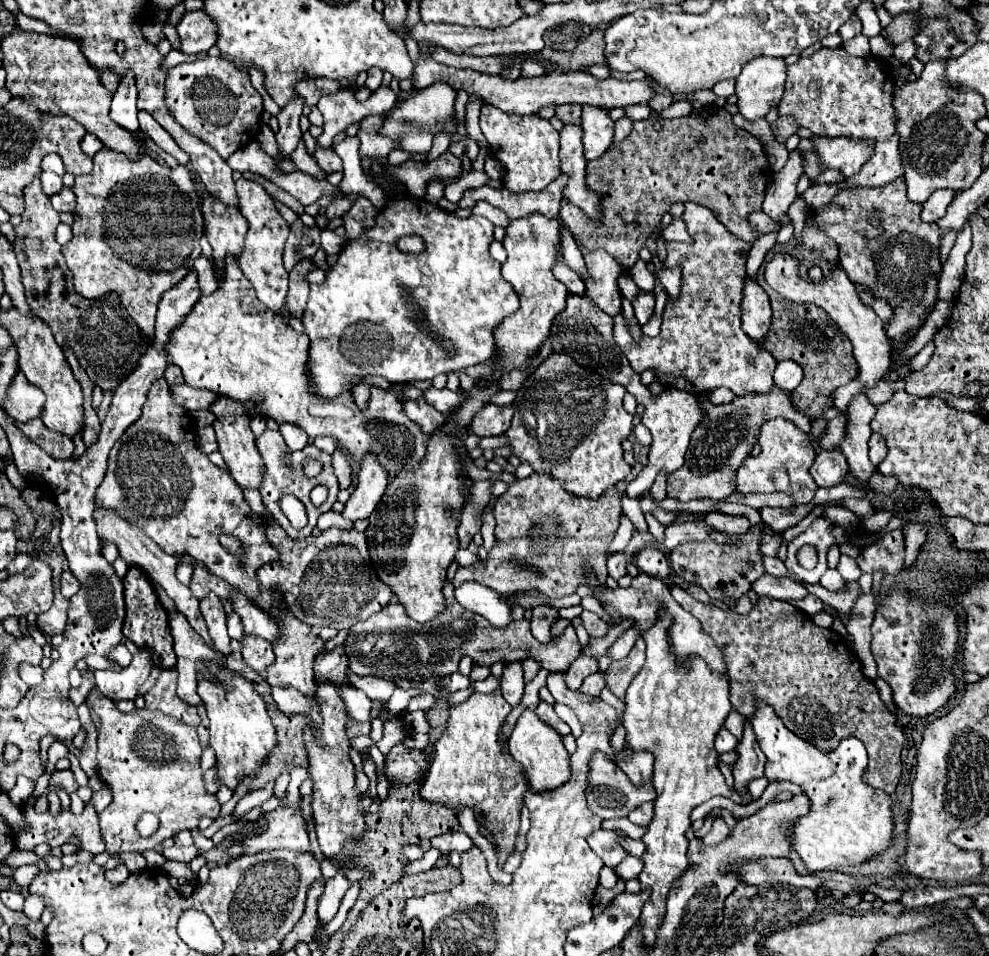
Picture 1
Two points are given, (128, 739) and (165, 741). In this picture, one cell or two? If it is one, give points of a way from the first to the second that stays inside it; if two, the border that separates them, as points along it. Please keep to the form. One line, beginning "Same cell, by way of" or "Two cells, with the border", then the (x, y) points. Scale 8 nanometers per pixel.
Same cell, by way of (147, 745)

